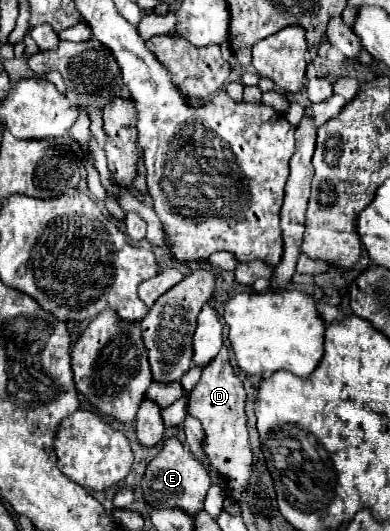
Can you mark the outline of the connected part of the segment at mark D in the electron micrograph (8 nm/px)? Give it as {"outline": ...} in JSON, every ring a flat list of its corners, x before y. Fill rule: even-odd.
{"outline":[[222,348,214,362,210,362,202,370,200,382,194,386,194,390,188,394,188,412,202,422,204,430,204,454,214,470,224,478,224,486,228,490,228,496,238,502,242,492,248,492,250,476,252,476,252,448,248,442,248,430,246,430,246,390,238,376,234,374,234,368,228,360,228,350]]}

